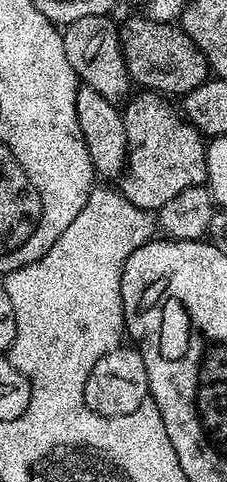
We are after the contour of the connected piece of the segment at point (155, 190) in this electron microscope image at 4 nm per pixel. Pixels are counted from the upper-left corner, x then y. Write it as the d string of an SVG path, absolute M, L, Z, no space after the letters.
M140 90L122 108L128 150L127 163L124 165L123 173L118 180L118 191L131 204L139 208L159 210L162 206L166 206L166 202L170 202L170 198L182 194L182 190L201 187L208 178L206 174L205 137L190 121L185 120L177 109L175 112L172 109L172 104L173 101L169 97L159 92Z

